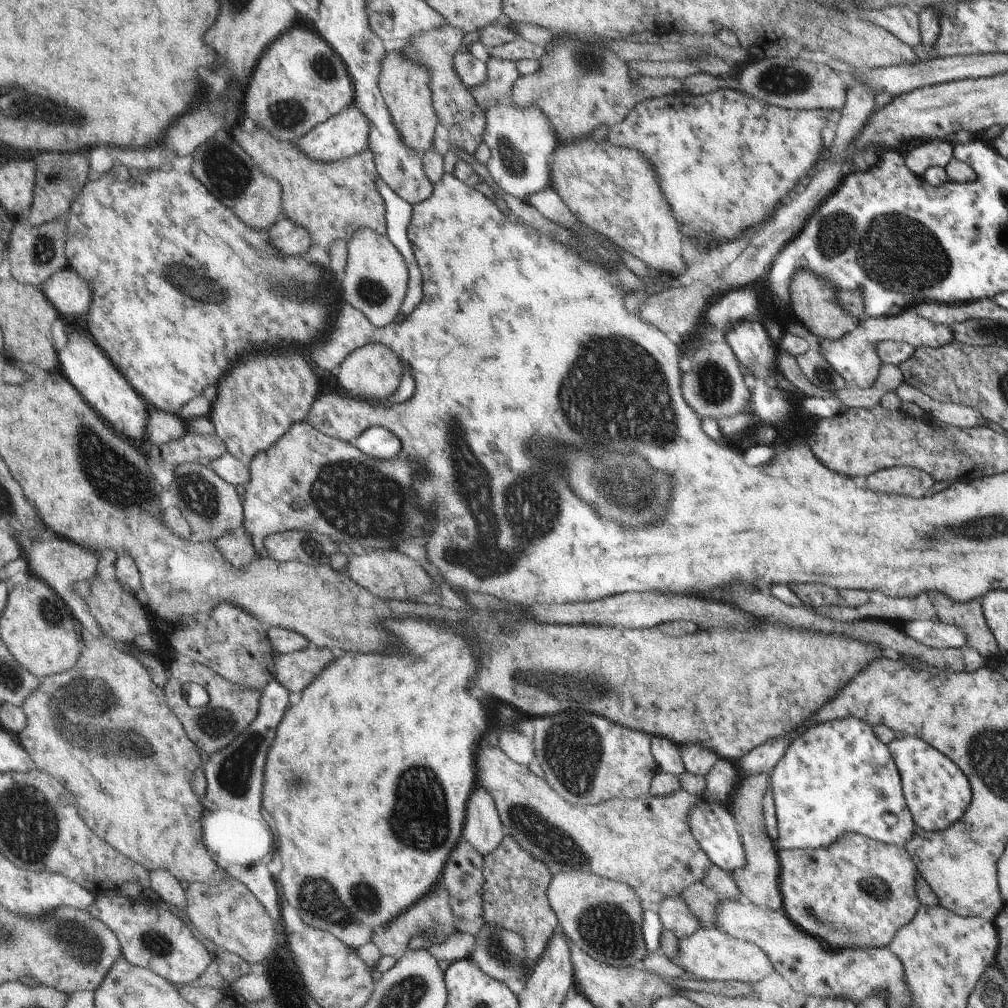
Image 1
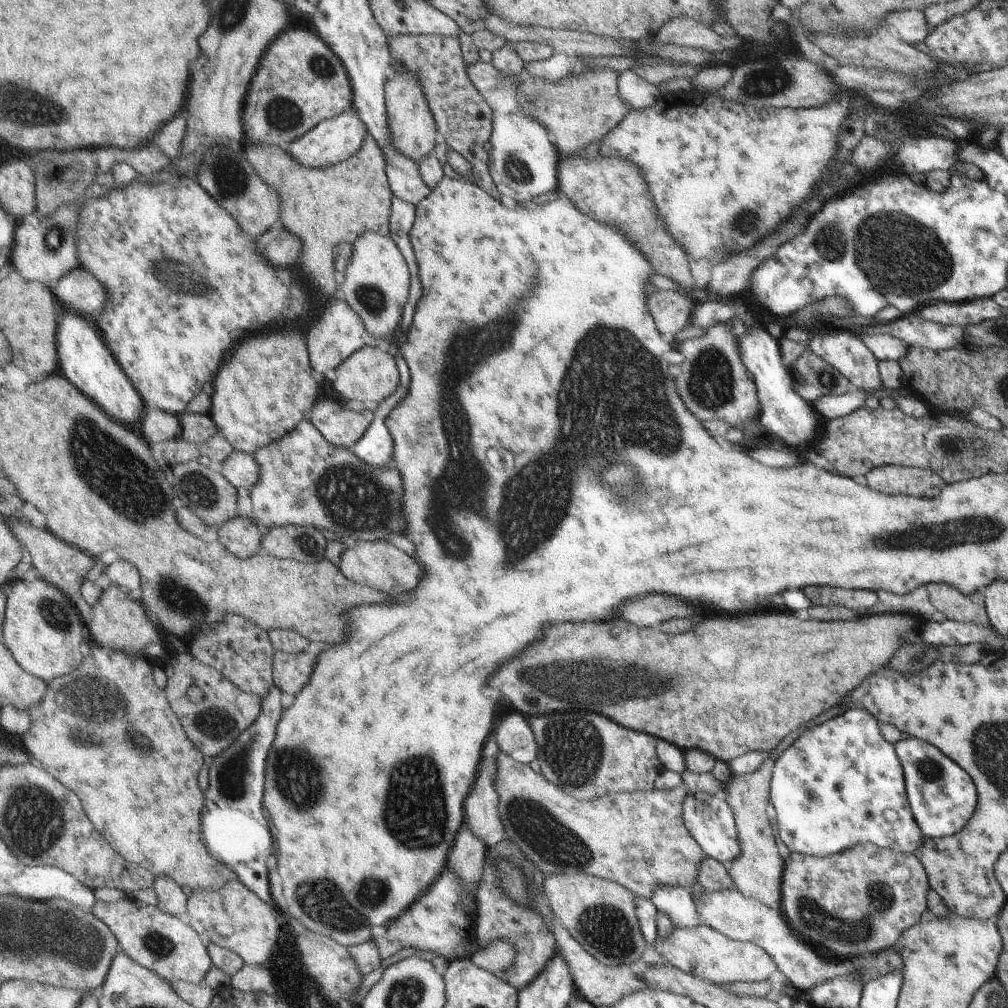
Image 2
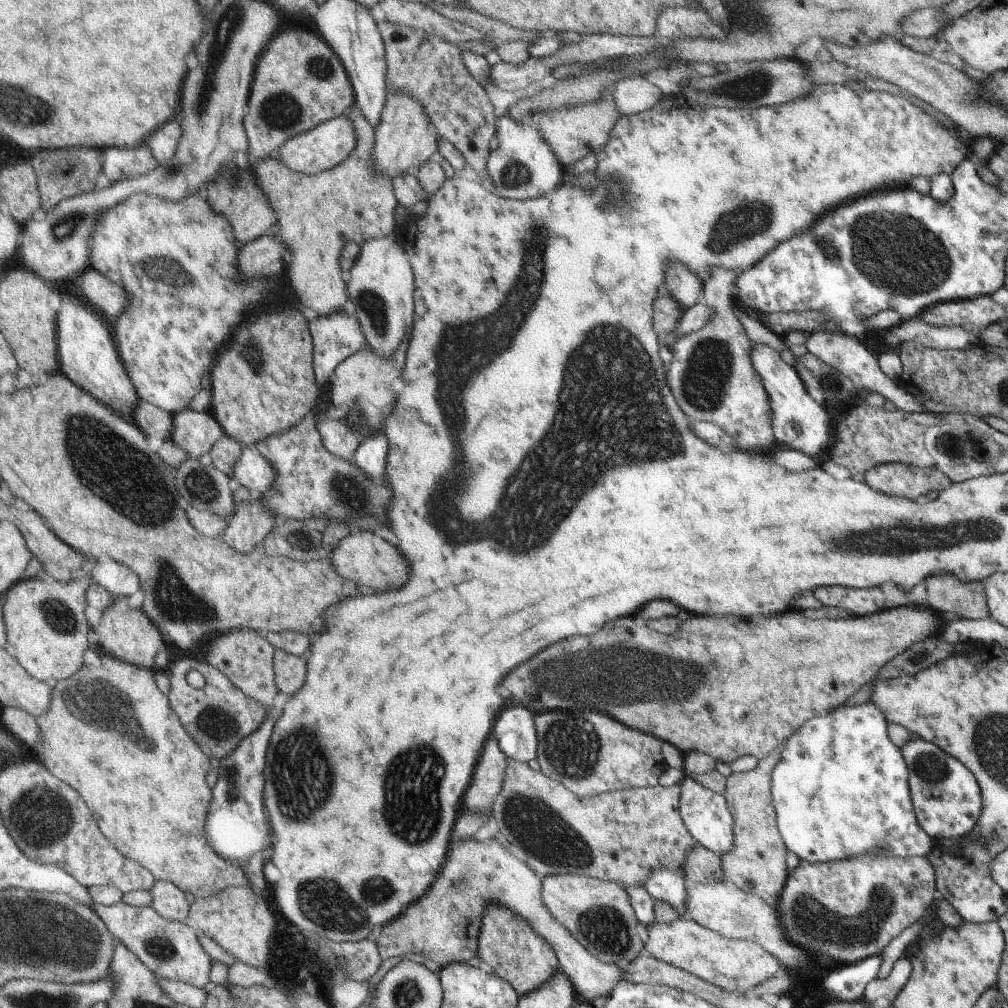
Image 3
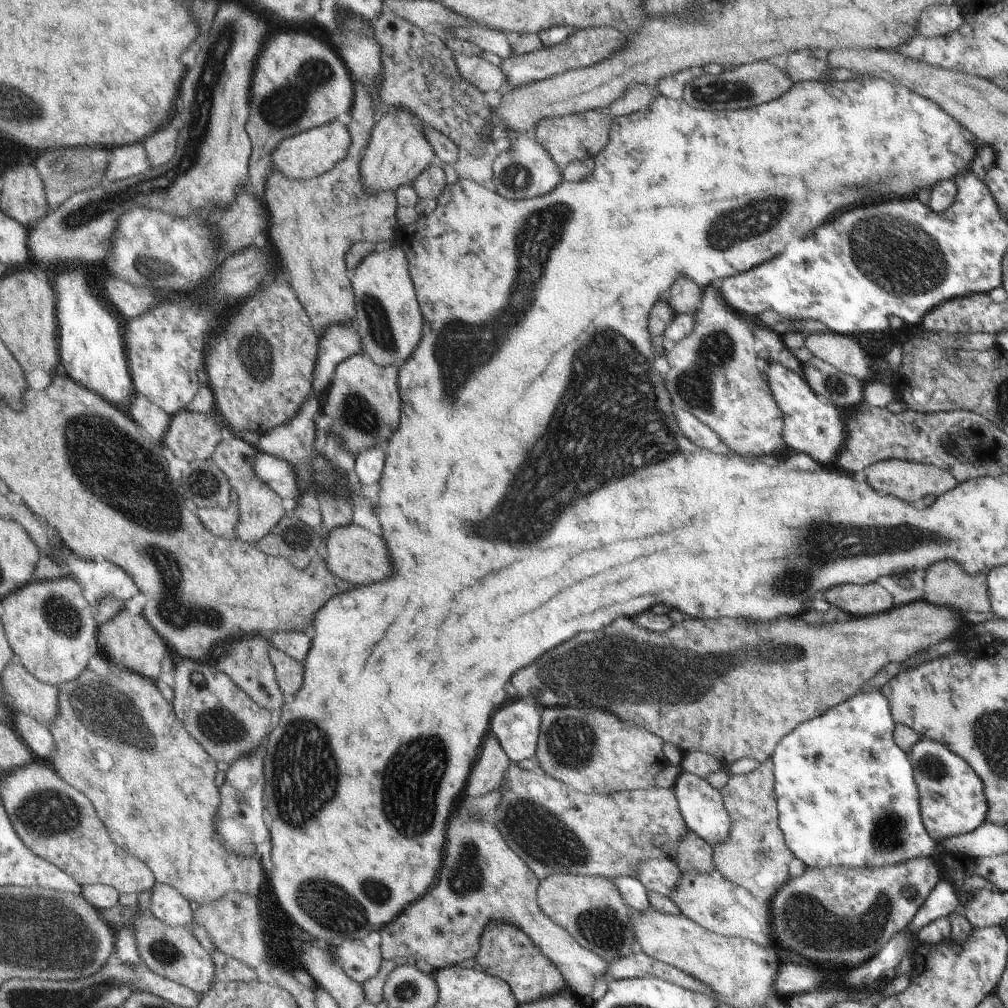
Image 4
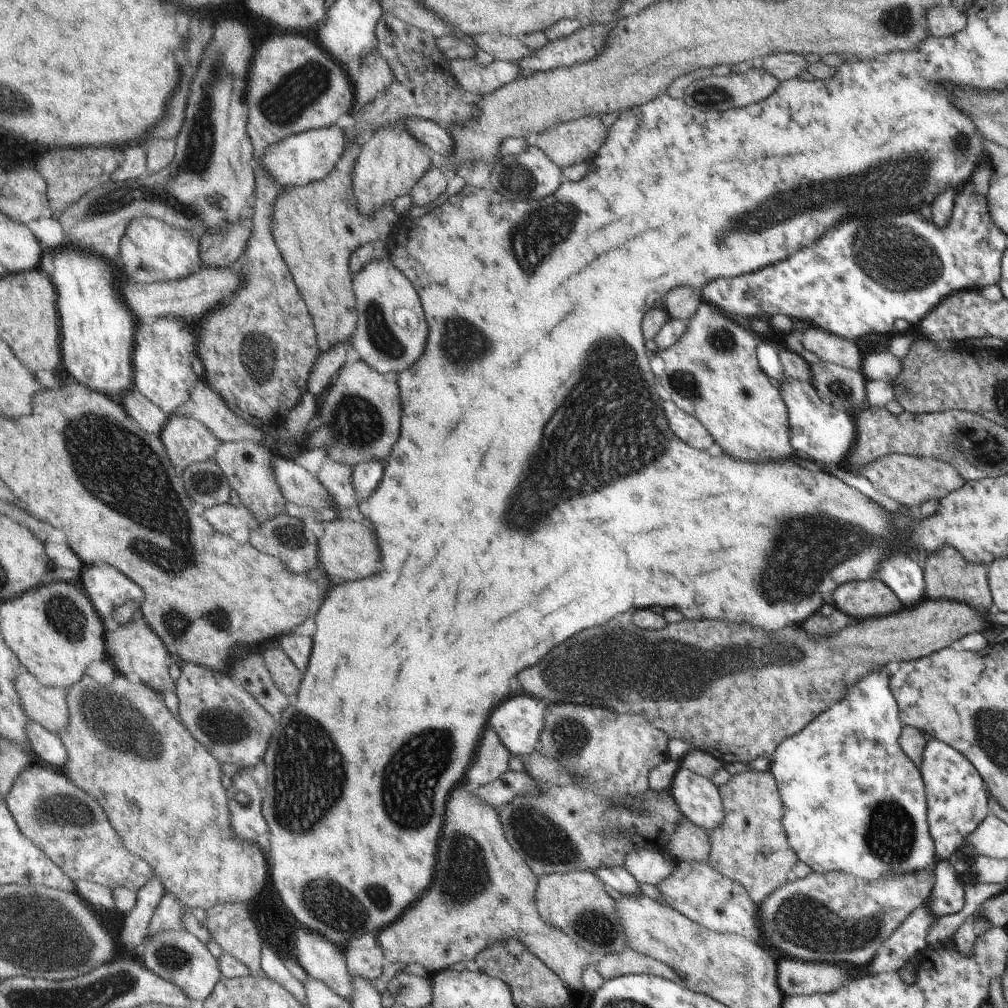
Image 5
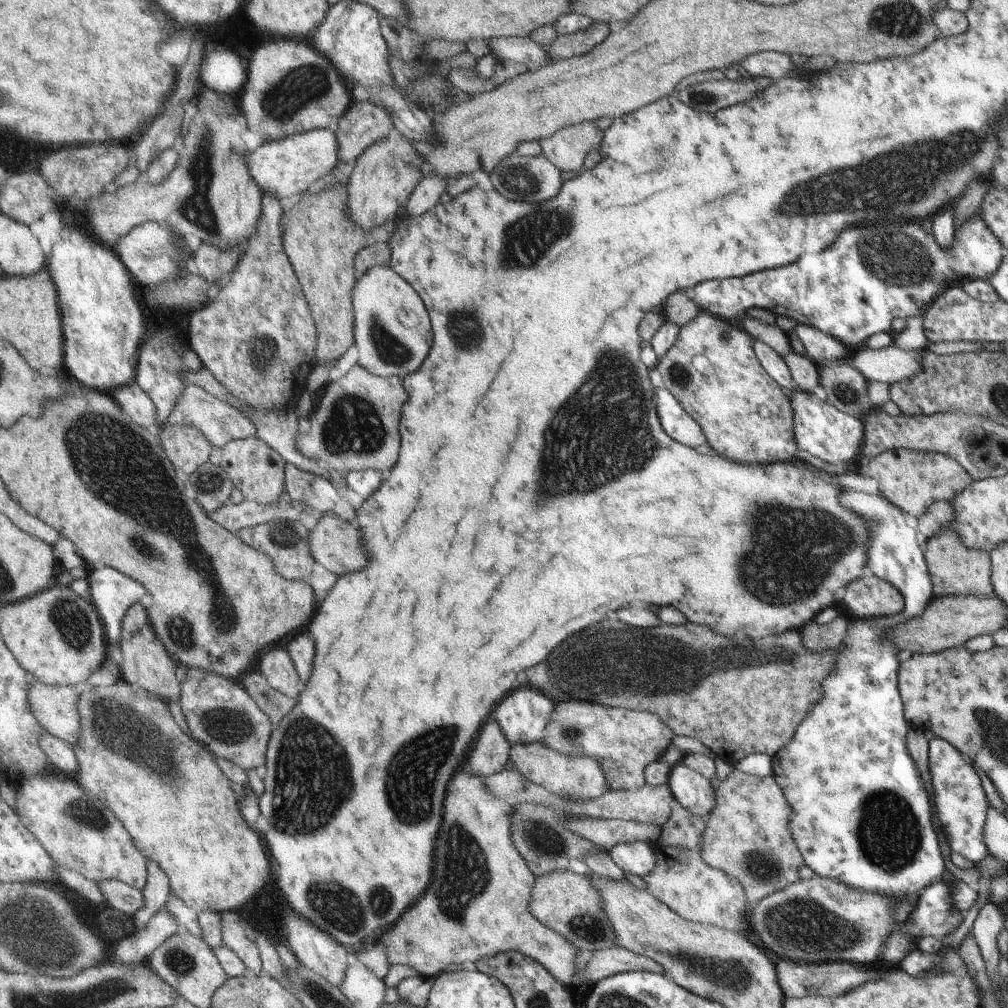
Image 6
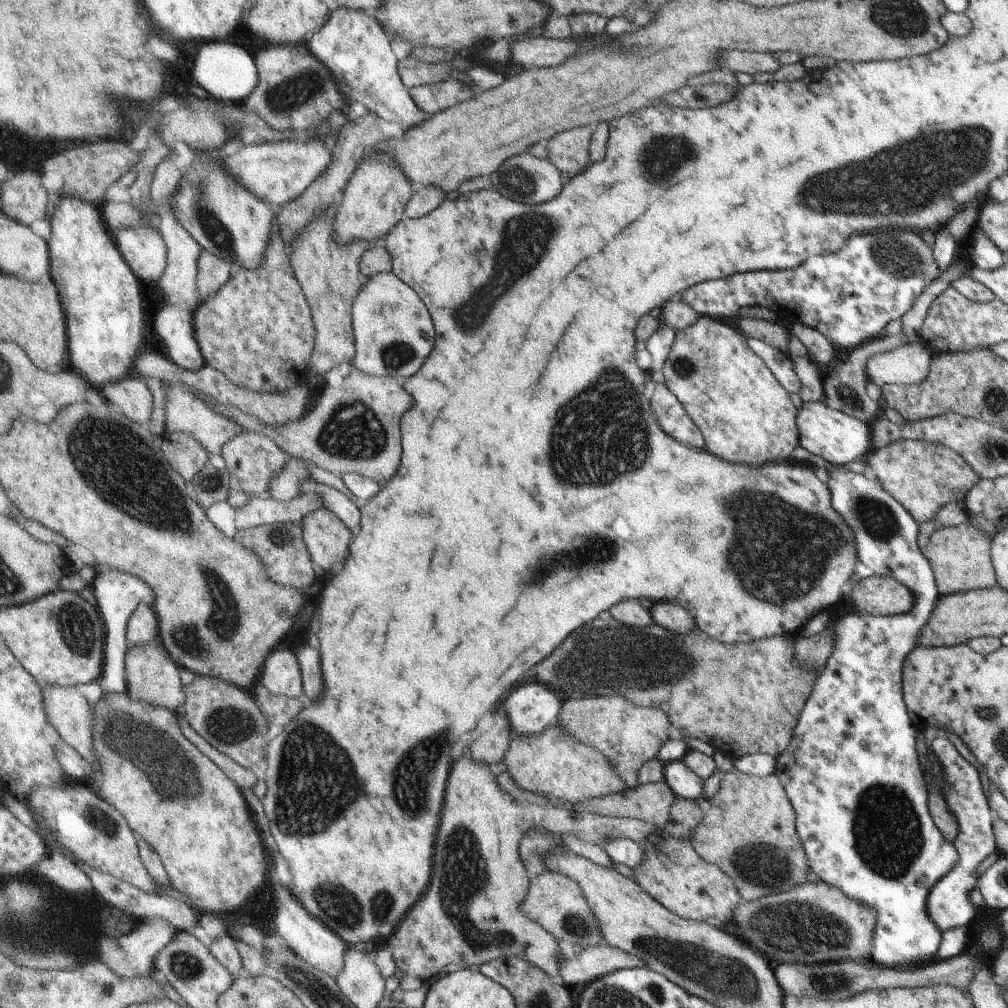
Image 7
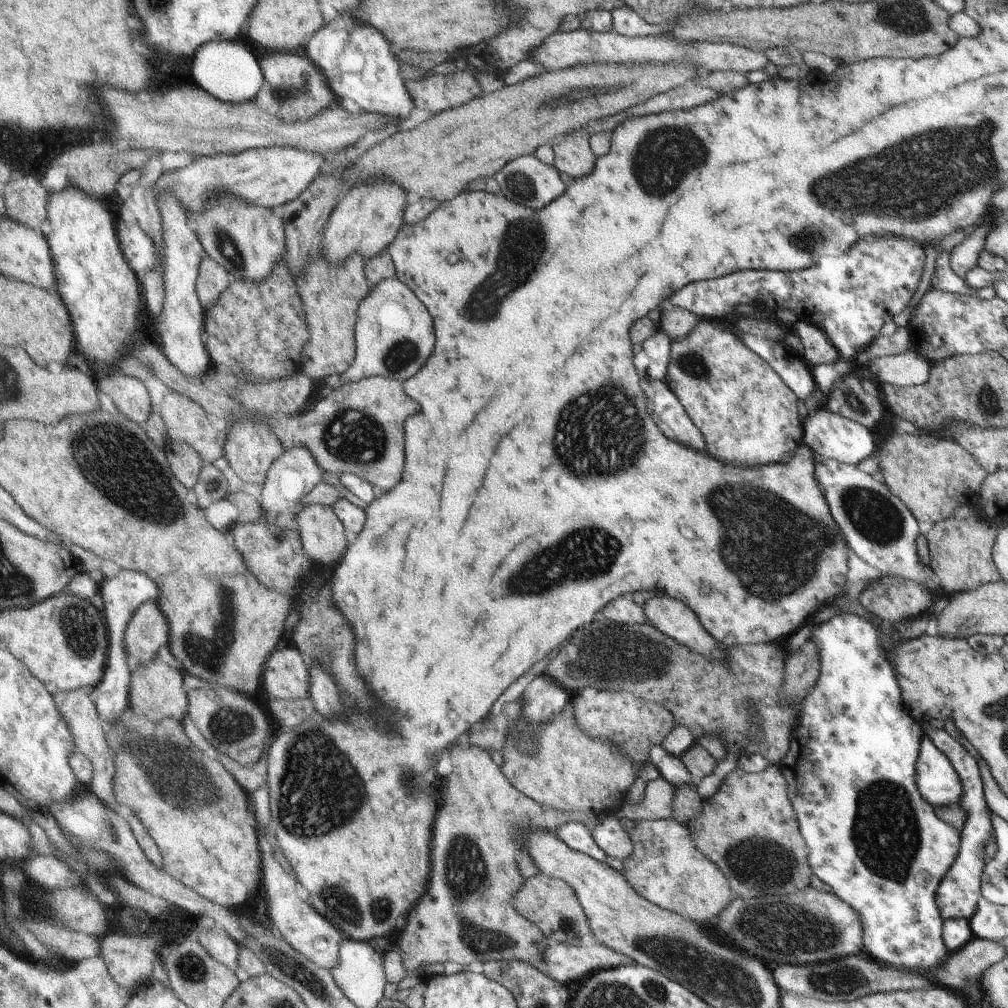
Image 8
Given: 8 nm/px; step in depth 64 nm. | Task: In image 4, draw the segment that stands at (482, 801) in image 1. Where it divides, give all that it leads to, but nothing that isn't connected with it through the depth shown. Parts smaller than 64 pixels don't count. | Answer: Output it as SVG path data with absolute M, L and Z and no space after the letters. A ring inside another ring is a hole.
M491 732L473 766L469 786L464 796L482 797L496 791L503 784L505 774L512 763L509 755L501 747L501 743Z

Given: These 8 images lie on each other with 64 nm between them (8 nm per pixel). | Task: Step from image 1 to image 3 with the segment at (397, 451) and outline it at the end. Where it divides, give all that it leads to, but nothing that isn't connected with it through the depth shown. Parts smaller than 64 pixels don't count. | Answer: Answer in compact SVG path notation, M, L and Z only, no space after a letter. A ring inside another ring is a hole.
M378 429L363 438L352 459L371 479L378 480L387 472L389 442L385 429Z

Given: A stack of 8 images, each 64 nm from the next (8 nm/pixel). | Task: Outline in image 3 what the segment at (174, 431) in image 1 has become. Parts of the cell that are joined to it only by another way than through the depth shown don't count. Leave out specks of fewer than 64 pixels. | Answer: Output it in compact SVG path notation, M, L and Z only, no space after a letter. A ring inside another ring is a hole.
M142 401L133 419L147 436L170 440L175 430L175 415L148 401Z

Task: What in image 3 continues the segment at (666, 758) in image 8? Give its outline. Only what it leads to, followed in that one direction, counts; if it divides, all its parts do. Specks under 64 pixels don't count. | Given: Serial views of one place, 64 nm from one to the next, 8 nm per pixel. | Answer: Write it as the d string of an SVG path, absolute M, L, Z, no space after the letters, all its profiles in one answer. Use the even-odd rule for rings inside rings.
M689 776L680 783L681 786L681 817L689 829L689 833L697 843L722 857L732 851L734 842L734 819L724 795L702 787Z

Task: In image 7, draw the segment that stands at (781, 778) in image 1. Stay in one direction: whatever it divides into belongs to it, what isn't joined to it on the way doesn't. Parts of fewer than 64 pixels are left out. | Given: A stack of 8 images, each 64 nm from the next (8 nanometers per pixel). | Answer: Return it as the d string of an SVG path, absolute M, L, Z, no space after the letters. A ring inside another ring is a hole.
M835 472L829 473L829 489L831 490L831 503L836 512L842 515L842 518L850 525L854 531L856 539L857 555L863 564L873 570L879 577L890 577L903 585L906 585L913 594L913 605L910 610L907 610L901 615L888 615L880 620L875 615L866 613L847 614L842 618L837 618L833 622L835 630L835 638L833 639L834 650L825 662L825 666L820 672L820 676L815 683L815 688L810 700L806 704L806 718L800 718L800 722L796 726L796 734L794 734L792 744L784 753L780 753L775 759L776 767L775 774L780 776L781 782L784 784L785 790L788 792L789 801L796 808L797 820L796 829L800 835L802 846L805 849L805 855L808 858L810 870L820 878L821 881L838 887L842 892L850 898L858 899L860 902L866 903L877 912L877 920L875 921L875 930L873 938L873 950L871 951L872 960L877 964L883 964L885 967L898 966L898 964L914 964L918 960L924 960L928 956L934 956L936 950L942 946L944 935L937 929L928 918L928 896L929 890L941 880L945 874L952 870L952 866L957 865L960 860L960 855L956 854L954 846L950 842L944 840L944 836L940 834L940 830L936 828L934 820L930 818L930 810L928 810L928 796L926 796L926 786L924 786L924 778L922 778L922 770L920 770L920 760L916 754L916 730L910 724L910 718L906 714L906 707L902 700L902 667L906 655L917 644L920 630L927 623L929 616L932 614L936 601L940 596L931 564L926 558L926 555L920 551L918 547L918 523L912 518L912 515L896 500L886 492L871 475L861 475L852 472Z

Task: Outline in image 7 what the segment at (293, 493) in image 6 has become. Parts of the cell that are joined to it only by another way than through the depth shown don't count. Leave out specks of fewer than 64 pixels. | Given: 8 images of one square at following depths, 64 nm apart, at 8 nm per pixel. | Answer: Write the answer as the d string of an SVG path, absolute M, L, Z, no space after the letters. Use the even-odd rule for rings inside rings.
M308 479L301 486L301 492L302 495L312 493L319 494L321 497L325 495L326 508L334 511L346 523L346 526L349 527L354 534L354 538L356 538L360 532L361 514L359 507L353 504L344 493L314 479Z

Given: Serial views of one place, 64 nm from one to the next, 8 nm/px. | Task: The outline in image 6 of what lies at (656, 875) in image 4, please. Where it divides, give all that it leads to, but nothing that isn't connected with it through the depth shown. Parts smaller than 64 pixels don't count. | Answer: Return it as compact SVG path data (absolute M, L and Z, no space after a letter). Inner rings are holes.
M649 842L622 843L610 850L612 860L628 874L645 877L657 868L655 845Z

